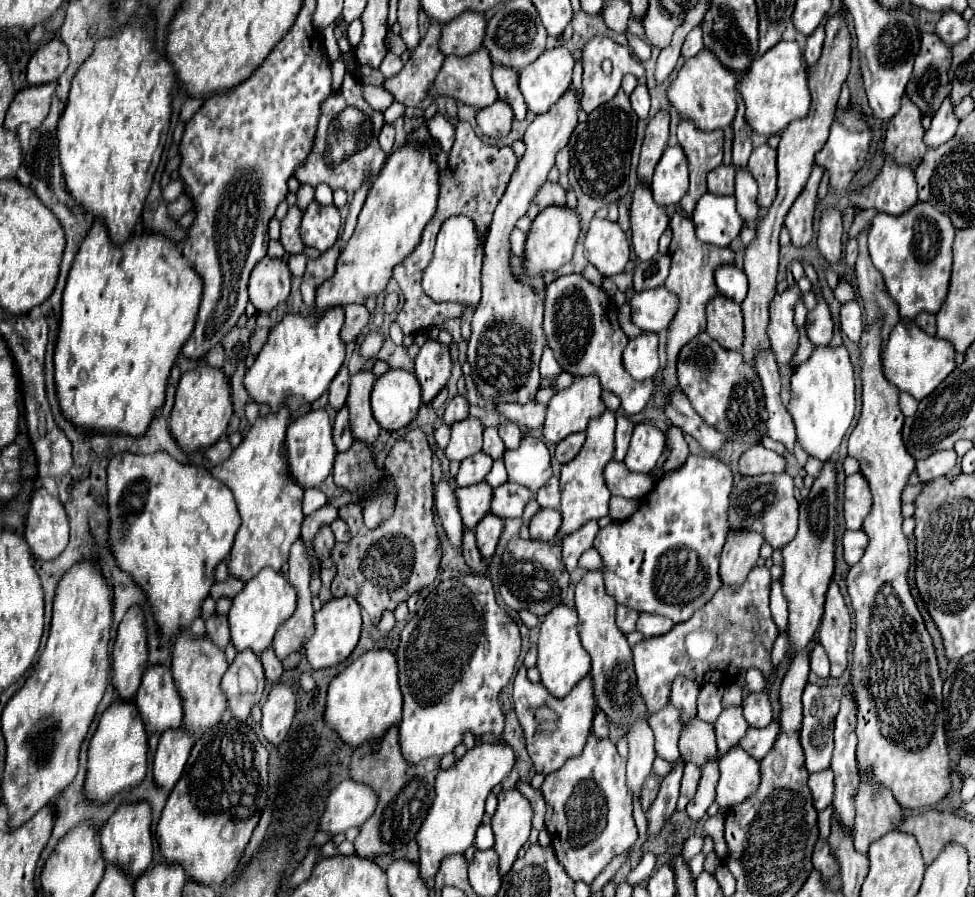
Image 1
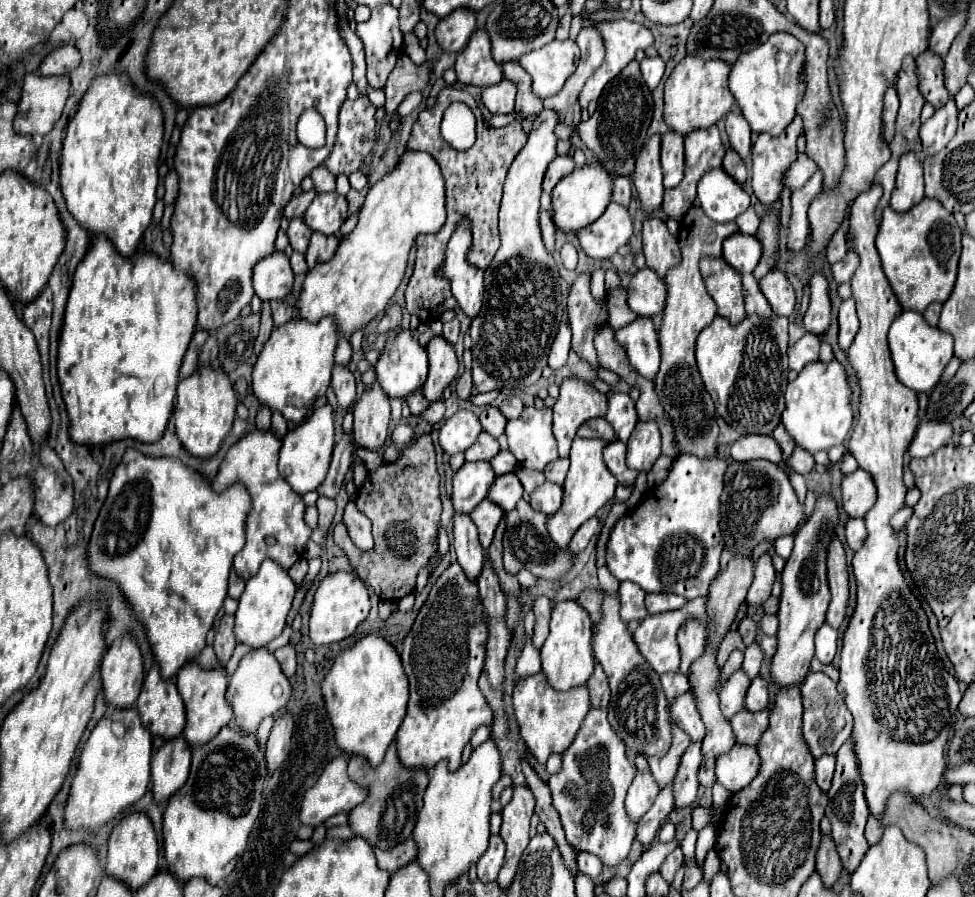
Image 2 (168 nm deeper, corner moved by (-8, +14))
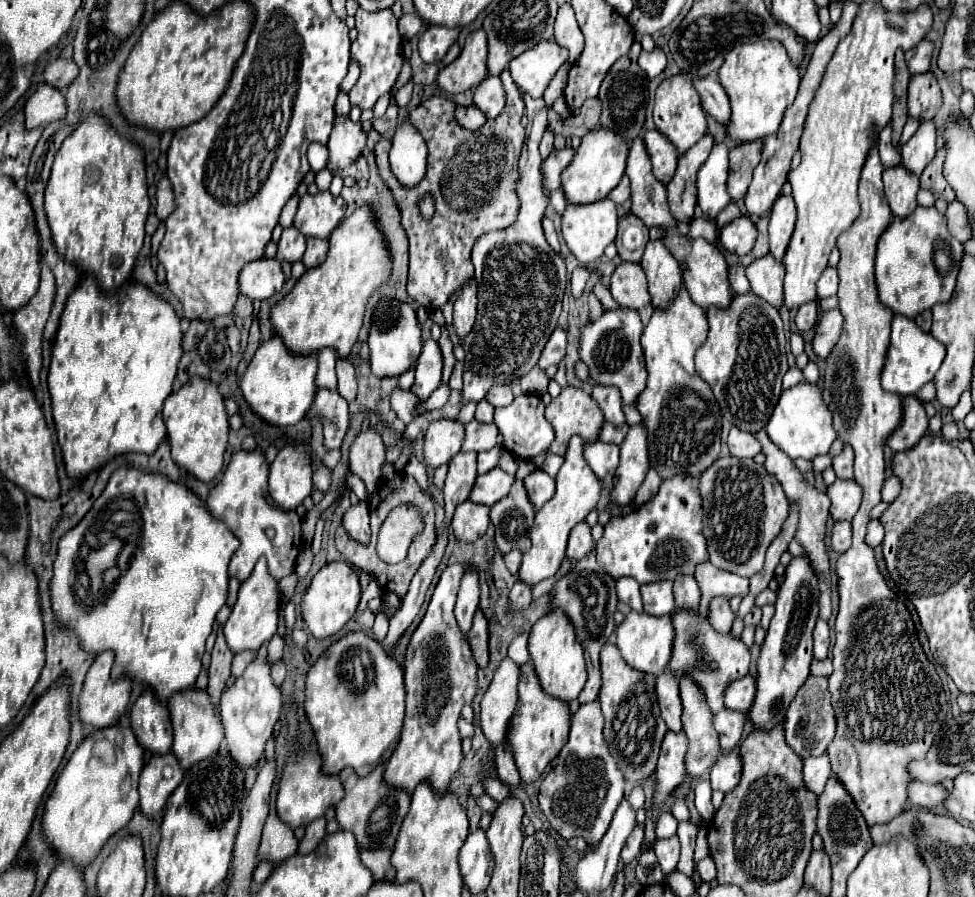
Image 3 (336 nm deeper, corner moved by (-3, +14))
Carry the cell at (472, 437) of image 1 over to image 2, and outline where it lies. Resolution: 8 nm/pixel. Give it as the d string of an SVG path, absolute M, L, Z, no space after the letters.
M460 409L452 417L442 421L442 427L438 431L438 443L444 449L444 453L464 453L480 435L482 425L478 421L478 415L472 411Z

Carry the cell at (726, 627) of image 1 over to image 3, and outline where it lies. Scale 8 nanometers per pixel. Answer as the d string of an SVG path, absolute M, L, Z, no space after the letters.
M631 611L625 621L617 627L617 647L623 655L623 659L643 671L643 673L651 673L651 675L659 675L669 667L671 661L671 651L673 651L673 639L675 639L675 629L671 623L671 615L647 615L647 613L635 613Z

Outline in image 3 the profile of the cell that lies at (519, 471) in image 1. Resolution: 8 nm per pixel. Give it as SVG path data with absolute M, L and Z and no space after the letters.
M539 395L515 397L511 405L495 411L495 425L499 427L499 433L503 435L503 447L509 453L513 453L519 459L533 461L551 447L551 443L555 439L555 433L553 433L551 425L545 421L543 411L545 411L545 405L543 405Z

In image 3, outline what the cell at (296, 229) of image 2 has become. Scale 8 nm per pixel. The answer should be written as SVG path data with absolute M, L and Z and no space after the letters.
M295 227L283 229L283 235L279 239L277 259L293 263L293 261L301 261L303 253L305 253L305 235Z

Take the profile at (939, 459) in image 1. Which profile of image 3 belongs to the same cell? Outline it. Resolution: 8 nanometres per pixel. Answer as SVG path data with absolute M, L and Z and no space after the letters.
M903 397L903 425L889 437L889 447L893 451L907 451L919 443L919 439L929 431L929 417L925 415L923 403L915 397Z

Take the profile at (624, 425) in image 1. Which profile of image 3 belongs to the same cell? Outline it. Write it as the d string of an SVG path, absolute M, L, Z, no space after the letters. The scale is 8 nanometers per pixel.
M595 385L593 387L593 399L601 407L605 421L613 425L625 425L625 415L623 415L623 403L621 403L621 393L615 387L603 387Z

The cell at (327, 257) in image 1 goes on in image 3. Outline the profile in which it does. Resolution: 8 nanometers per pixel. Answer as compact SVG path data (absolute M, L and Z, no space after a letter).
M307 237L307 251L303 255L303 263L305 267L317 267L321 265L321 261L327 257L329 251L329 241L327 239L315 239L315 237Z

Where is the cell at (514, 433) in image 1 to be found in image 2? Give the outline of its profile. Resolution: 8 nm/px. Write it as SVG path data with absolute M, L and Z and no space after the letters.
M510 397L510 399L506 399L506 401L500 405L500 411L502 411L502 415L504 415L506 419L516 419L516 417L520 417L522 409L524 409L524 403L522 403L518 397Z

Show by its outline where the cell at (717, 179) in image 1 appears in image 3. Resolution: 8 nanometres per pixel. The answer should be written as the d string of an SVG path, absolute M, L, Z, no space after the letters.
M761 141L741 143L729 151L729 195L733 201L747 193L747 187L753 177L753 169L761 159Z

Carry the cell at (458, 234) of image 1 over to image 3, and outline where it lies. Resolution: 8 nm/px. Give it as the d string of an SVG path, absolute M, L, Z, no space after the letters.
M471 279L461 287L453 307L453 327L459 337L465 337L473 329L475 313L477 313L477 283L475 279Z

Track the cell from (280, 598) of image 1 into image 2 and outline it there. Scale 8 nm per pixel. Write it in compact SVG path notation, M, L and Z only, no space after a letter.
M272 559L262 561L260 571L246 581L246 589L238 601L236 623L234 623L236 641L250 645L252 649L266 647L274 637L282 633L294 593L296 593L296 585L290 579L290 575L280 565L276 565L276 561Z

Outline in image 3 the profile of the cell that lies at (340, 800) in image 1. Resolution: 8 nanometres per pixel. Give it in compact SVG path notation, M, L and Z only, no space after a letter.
M299 755L291 757L285 765L283 779L279 783L279 819L291 829L307 827L315 819L323 817L329 807L335 807L345 795L345 789L339 781L339 775L323 773L319 755Z

